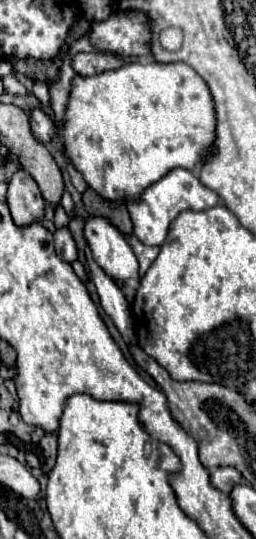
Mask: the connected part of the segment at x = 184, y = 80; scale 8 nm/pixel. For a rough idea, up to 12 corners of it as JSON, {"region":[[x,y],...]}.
{"region":[[186,63],[74,77],[64,151],[108,201],[214,139]]}

